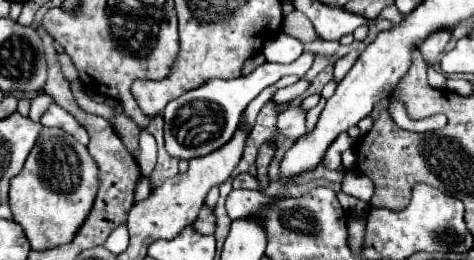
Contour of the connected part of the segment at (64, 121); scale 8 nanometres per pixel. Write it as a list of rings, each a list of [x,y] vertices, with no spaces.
[[[51,104],[49,110],[41,116],[41,124],[43,126],[55,126],[55,128],[61,128],[65,130],[67,134],[71,134],[75,140],[79,140],[81,144],[87,144],[89,142],[89,136],[87,136],[87,130],[85,126],[81,126],[73,114],[69,114],[65,108],[57,106],[57,104]]]

